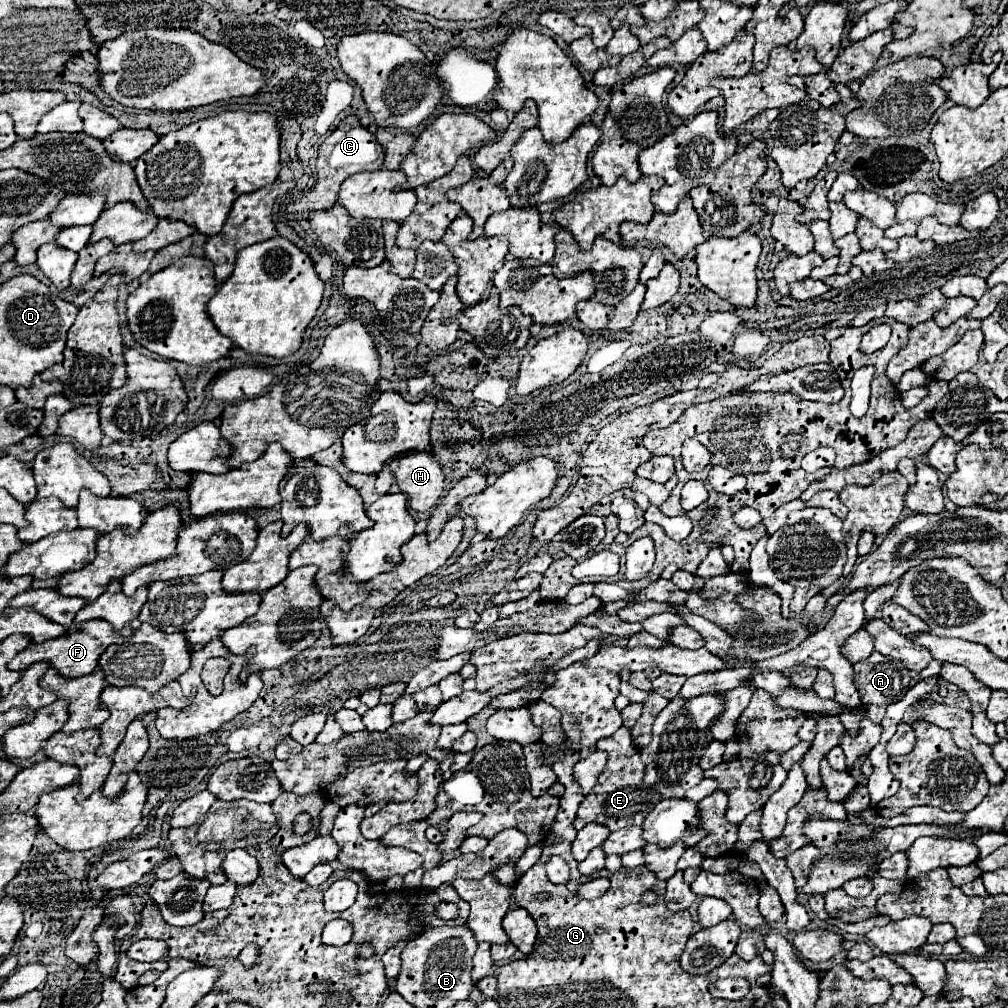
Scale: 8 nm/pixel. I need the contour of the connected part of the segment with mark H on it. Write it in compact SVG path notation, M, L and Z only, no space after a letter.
M427 451L395 457L389 463L401 493L407 495L411 509L431 509L443 493L443 471L439 459Z

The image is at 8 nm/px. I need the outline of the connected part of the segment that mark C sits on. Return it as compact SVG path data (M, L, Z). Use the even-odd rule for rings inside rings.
M355 115L345 117L339 127L321 143L319 147L319 157L317 157L317 183L311 187L309 195L307 195L307 209L315 211L315 209L327 209L333 207L337 201L337 193L339 187L343 183L343 179L347 179L353 173L359 171L377 171L383 167L383 159L385 159L385 149L383 145L377 143L375 135L369 133Z

